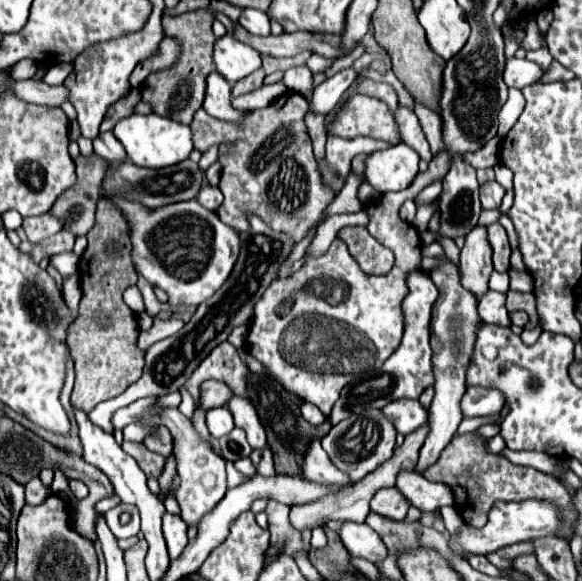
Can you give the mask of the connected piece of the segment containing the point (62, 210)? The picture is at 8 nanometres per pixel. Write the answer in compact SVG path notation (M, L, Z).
M93 154L89 158L81 156L75 160L77 182L63 192L53 204L51 212L63 220L63 226L75 236L87 234L95 224L95 204L101 198L101 178L107 172L107 162Z

